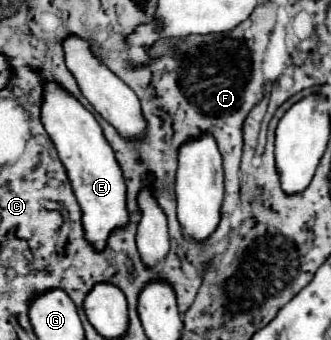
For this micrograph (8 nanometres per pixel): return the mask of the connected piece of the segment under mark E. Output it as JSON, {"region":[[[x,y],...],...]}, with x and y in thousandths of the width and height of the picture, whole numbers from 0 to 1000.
{"region":[[[133,238],[133,309],[121,309],[121,350],[199,491],[224,574],[248,609],[260,703],[290,732],[314,732],[332,679],[387,656],[387,621],[375,521],[326,415],[308,397],[308,374],[284,338],[230,285],[218,285],[218,274],[193,274],[193,262],[181,262],[181,250],[157,250],[157,238]]]}

